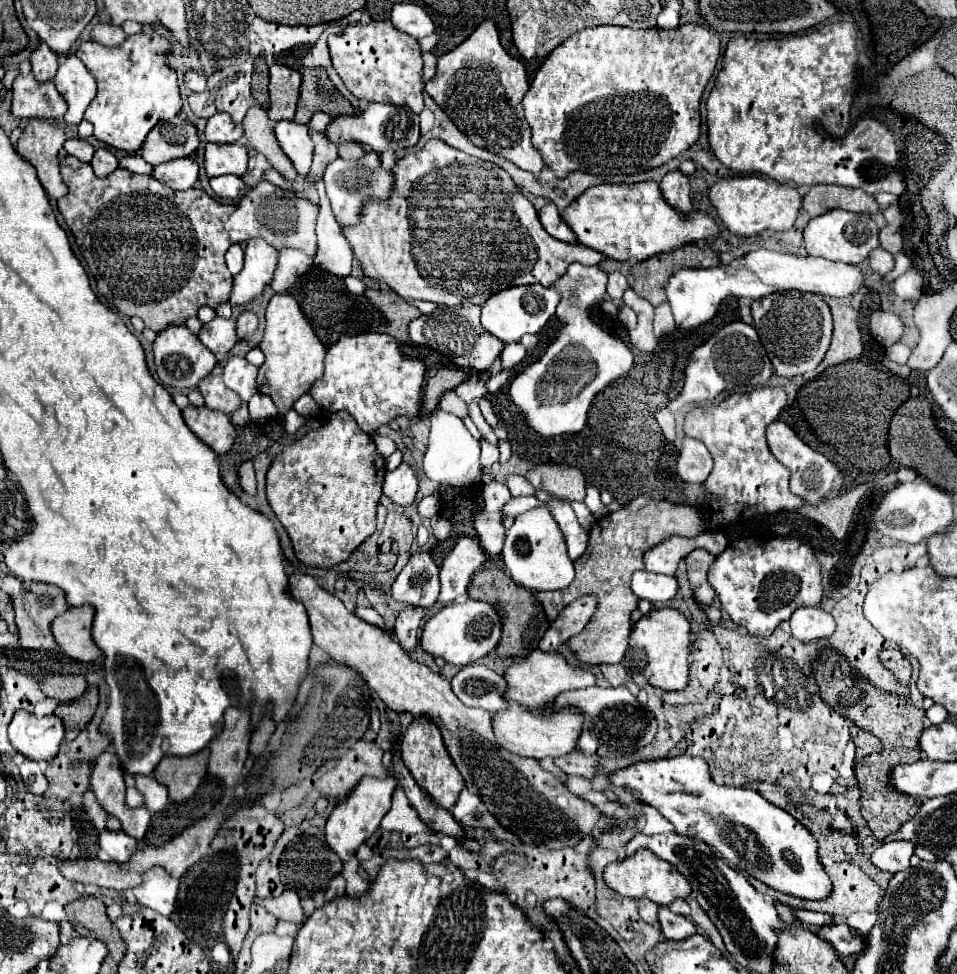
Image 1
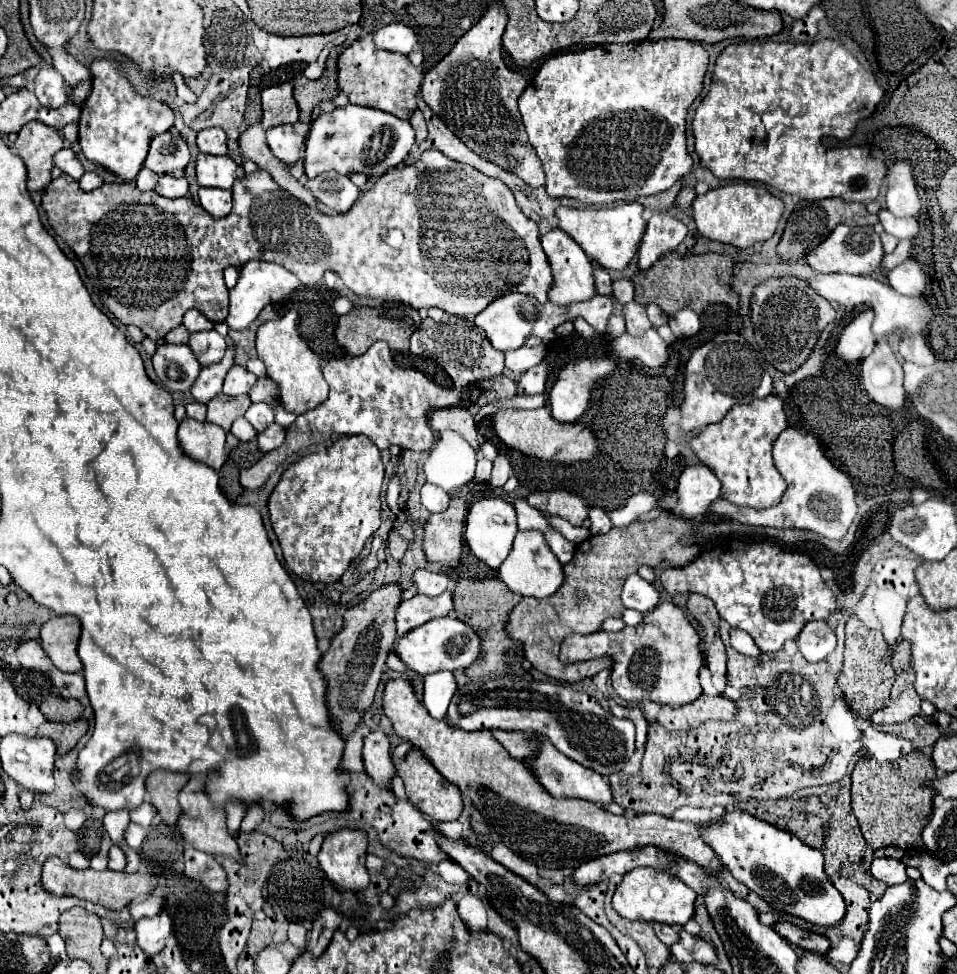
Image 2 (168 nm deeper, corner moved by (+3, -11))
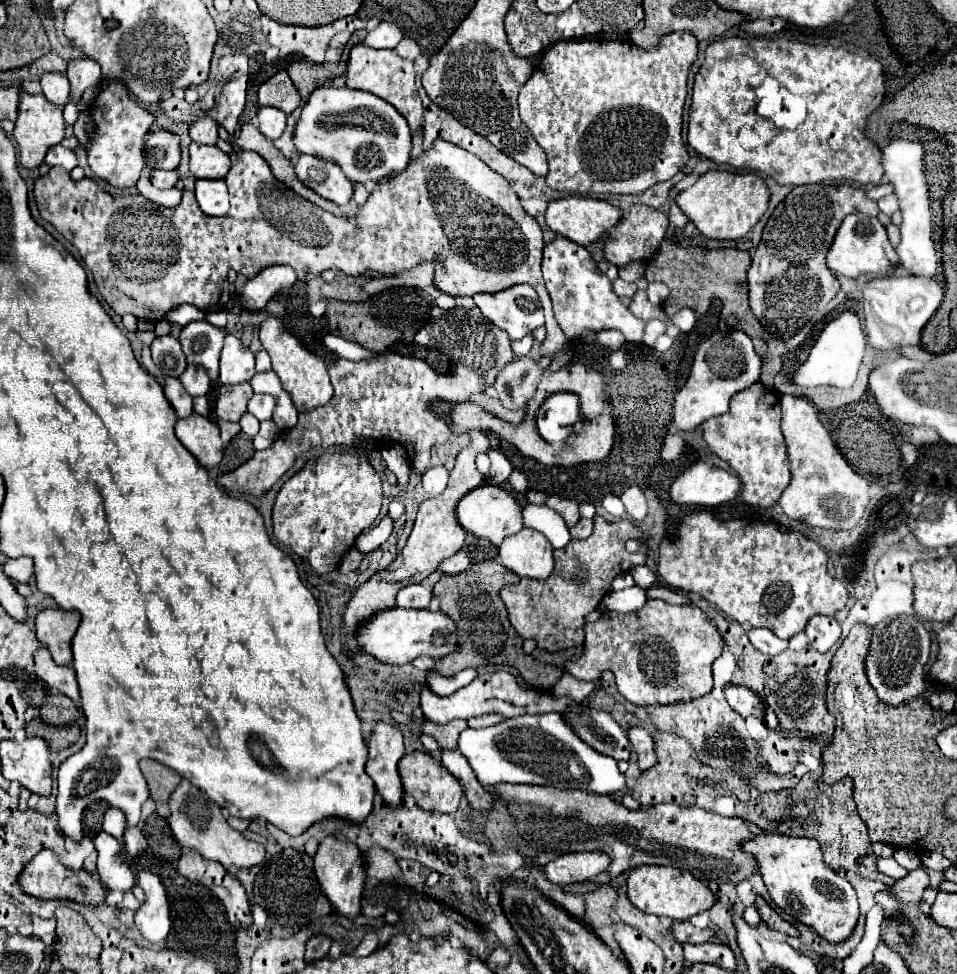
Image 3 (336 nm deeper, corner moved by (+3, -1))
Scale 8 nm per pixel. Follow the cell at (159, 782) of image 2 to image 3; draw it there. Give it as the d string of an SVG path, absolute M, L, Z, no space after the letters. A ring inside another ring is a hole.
M141 760L141 772L147 778L151 798L157 802L157 814L167 818L171 814L169 796L175 790L175 786L181 782L181 776L175 770L155 760Z

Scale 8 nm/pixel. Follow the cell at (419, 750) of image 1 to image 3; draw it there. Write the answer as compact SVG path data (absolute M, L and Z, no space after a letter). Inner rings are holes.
M415 750L411 754L405 754L399 762L399 776L403 782L403 788L407 790L409 796L415 798L417 806L421 806L423 810L431 810L431 812L455 812L461 804L463 798L463 788L459 784L459 780L443 768L441 762L433 760L427 752Z

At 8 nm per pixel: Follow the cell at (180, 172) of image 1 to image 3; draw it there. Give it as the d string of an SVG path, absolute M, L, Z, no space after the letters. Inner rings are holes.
M155 170L151 176L153 186L157 186L161 190L173 188L177 184L177 180L179 180L179 170Z

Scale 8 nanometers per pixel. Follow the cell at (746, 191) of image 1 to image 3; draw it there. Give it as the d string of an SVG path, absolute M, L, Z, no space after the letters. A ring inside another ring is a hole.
M709 170L703 174L693 186L679 192L675 202L679 208L695 222L695 226L707 238L717 240L737 240L747 236L761 216L769 208L769 190L761 176L757 174L735 174L735 172L721 172Z

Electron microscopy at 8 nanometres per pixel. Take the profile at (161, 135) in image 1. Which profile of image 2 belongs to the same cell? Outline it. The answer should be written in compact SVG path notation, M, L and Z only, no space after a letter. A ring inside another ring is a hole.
M159 134L153 138L149 154L145 158L145 168L155 174L173 174L189 164L189 148L179 134Z

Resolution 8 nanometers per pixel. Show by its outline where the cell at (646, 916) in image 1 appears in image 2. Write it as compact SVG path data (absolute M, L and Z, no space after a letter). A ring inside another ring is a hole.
M653 922L653 928L655 928L655 934L657 938L671 948L671 944L675 944L679 940L679 934L681 934L681 928L679 926L667 926L667 924L659 924L659 922Z

